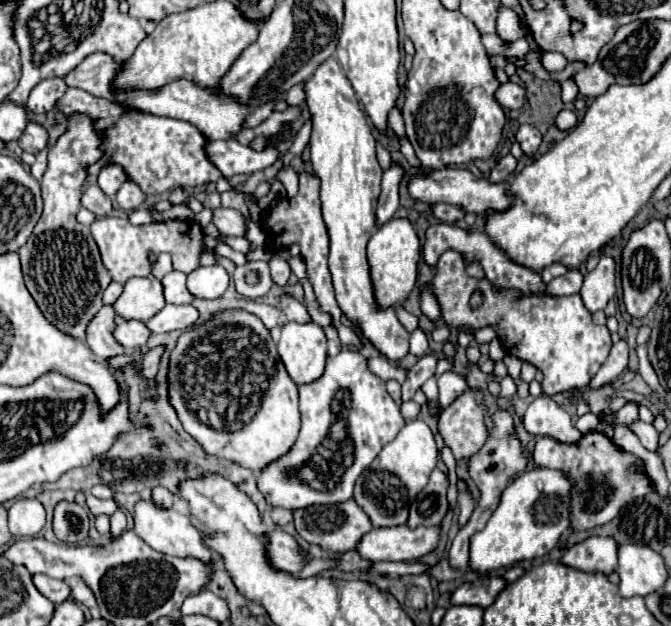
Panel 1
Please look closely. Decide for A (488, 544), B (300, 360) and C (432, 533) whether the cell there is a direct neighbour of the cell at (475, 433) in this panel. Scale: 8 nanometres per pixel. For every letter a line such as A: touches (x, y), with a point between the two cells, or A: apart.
A: apart
B: apart
C: apart

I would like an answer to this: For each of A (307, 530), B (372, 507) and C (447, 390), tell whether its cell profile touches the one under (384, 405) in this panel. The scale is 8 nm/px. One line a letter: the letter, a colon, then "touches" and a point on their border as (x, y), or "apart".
A: touches (322, 504)
B: touches (375, 458)
C: apart

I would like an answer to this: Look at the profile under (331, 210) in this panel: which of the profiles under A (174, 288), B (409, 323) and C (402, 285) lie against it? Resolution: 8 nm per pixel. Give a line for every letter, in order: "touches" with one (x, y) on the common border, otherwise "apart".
A: apart
B: touches (401, 322)
C: touches (371, 275)

